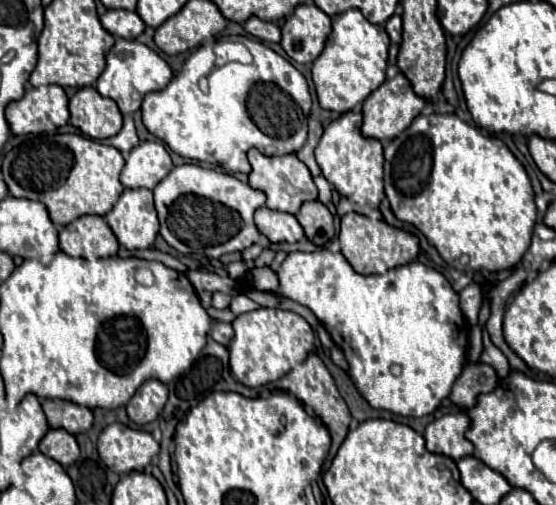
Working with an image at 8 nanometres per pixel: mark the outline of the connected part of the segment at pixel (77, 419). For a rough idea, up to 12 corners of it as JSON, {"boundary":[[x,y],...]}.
{"boundary":[[43,399],[49,425],[75,435],[87,431],[93,413],[71,401]]}

